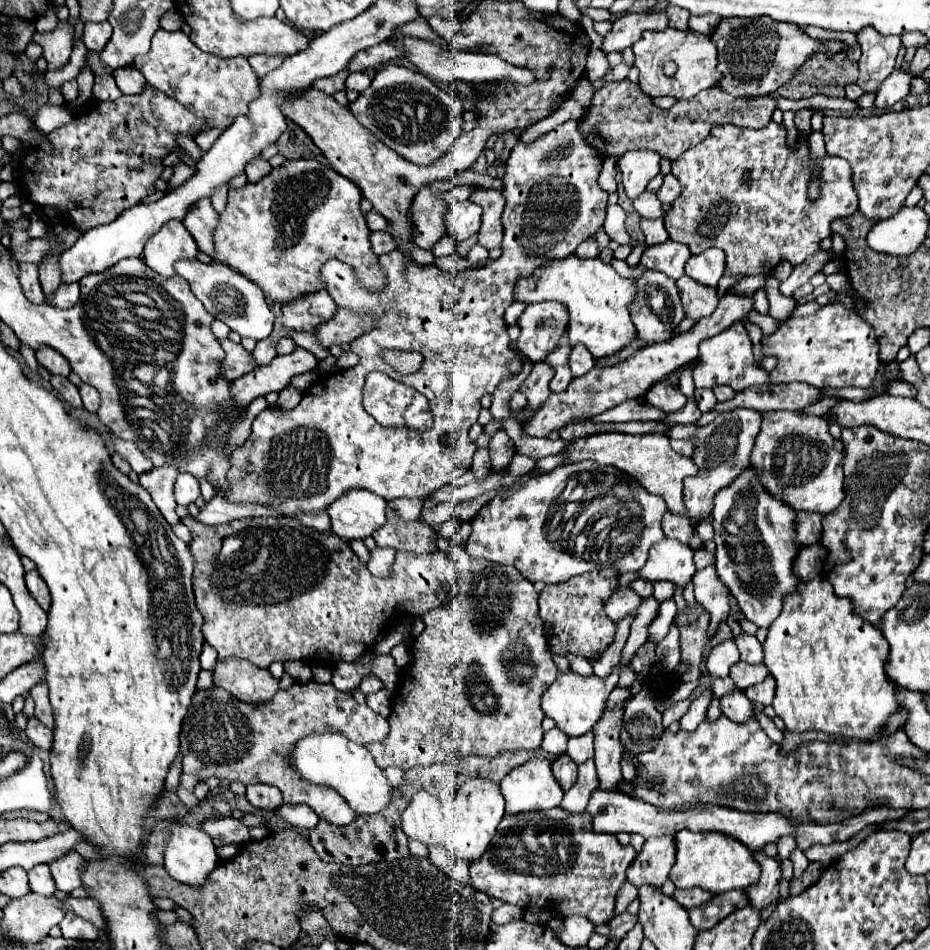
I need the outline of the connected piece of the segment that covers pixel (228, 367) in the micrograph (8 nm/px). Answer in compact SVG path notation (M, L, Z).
M220 340L220 346L226 352L226 356L222 360L222 368L220 368L222 378L226 378L228 382L234 382L236 378L240 378L240 376L248 374L250 370L254 370L252 354L246 352L240 344L234 344L230 340Z

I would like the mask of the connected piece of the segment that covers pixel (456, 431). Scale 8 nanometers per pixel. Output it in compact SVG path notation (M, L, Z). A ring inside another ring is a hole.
M568 120L530 144L522 144L518 140L506 162L506 176L504 176L506 210L502 216L504 222L502 256L496 262L486 264L484 268L466 268L462 272L456 272L454 276L442 272L434 264L422 268L416 262L410 262L410 266L404 268L404 256L398 250L394 250L390 254L378 256L378 266L386 276L386 286L378 292L372 292L364 290L352 266L340 260L328 260L320 270L322 282L326 284L326 292L342 308L374 314L378 318L378 324L374 330L362 334L350 344L354 346L352 350L360 358L360 362L354 368L342 370L342 374L334 372L318 378L316 384L312 384L304 392L302 402L294 410L282 410L278 406L270 406L262 414L258 414L258 418L252 424L250 438L230 456L230 474L228 474L230 490L224 490L222 496L228 502L256 502L262 506L270 506L270 510L276 510L284 516L294 516L326 510L342 494L354 488L366 488L370 492L384 496L386 500L402 496L426 498L430 496L430 492L458 478L462 474L462 468L470 466L472 454L476 450L476 446L468 438L468 430L478 418L480 398L484 394L492 394L502 378L522 368L522 362L508 344L506 324L502 318L506 308L514 302L512 298L514 282L520 276L530 276L538 266L542 266L550 258L564 258L574 254L580 242L584 242L588 236L596 236L598 228L604 222L608 204L608 194L598 184L602 160L604 158L598 158L596 150L590 150L590 146L586 146L582 134L578 134L578 120ZM566 144L574 146L572 156L554 160L554 164L544 162L544 156L548 152ZM562 184L570 184L566 188L566 198ZM382 350L420 352L424 356L424 362L414 374L400 374L390 364L384 362ZM370 370L394 374L394 380L400 380L422 392L430 400L430 410L434 416L432 428L426 432L412 432L406 428L398 430L380 426L362 408L362 386Z

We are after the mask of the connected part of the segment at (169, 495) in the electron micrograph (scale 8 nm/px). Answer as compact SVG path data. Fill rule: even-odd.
M176 466L154 468L152 472L144 472L140 476L140 484L148 490L148 494L154 500L154 504L158 506L158 510L162 512L162 516L166 518L166 522L170 526L180 524L180 518L176 514L176 502L174 502L176 476L178 476L178 468Z

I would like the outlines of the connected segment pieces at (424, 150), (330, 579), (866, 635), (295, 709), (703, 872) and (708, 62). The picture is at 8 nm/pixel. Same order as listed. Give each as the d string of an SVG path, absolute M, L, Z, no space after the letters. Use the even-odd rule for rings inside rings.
M386 66L370 88L350 104L352 114L388 148L414 164L432 164L446 154L462 134L462 104L456 96L438 88L424 74L406 66Z
M186 516L182 520L190 532L192 532L192 542L190 542L190 552L196 560L196 568L194 568L194 594L196 594L196 606L204 616L204 640L216 648L218 658L240 658L240 660L248 660L252 664L256 664L258 668L268 668L272 662L286 662L286 660L312 660L316 656L320 656L320 660L328 660L334 658L334 662L356 662L366 650L370 650L374 646L374 642L378 640L378 636L382 634L388 618L394 614L396 608L406 610L408 614L414 616L424 616L428 610L440 606L436 592L440 590L440 584L436 580L436 576L432 574L430 568L430 554L414 554L414 552L396 552L396 562L394 562L394 574L390 578L378 578L374 574L370 574L370 570L366 570L366 564L360 562L360 558L354 554L354 550L350 548L350 544L342 538L338 538L336 534L322 534L316 530L310 530L306 526L302 526L302 522L296 522L294 518L242 518L242 520L234 520L230 524L220 524L220 526L206 526L196 522L192 516ZM228 536L238 536L244 540L242 548L238 552L234 552L232 556L224 558L220 554L222 542Z
M826 578L802 582L800 588L784 600L782 614L768 628L768 638L762 644L764 664L776 678L774 712L786 724L786 730L800 734L808 730L830 736L854 738L860 742L876 742L888 736L886 724L894 712L900 710L896 700L896 686L886 678L888 642L876 626L864 622L854 614L850 598L838 598Z
M312 680L296 682L292 688L280 690L272 702L260 706L244 704L226 690L212 686L192 696L192 706L182 722L182 770L202 780L218 776L230 782L272 784L282 792L284 804L308 804L320 818L332 824L350 824L358 812L352 810L336 790L314 786L298 778L286 764L286 750L300 738L320 730L340 730L350 740L366 744L368 740L384 740L388 736L388 722L384 716L372 712L366 704L358 704L348 692L340 692L332 684L318 684Z
M676 832L676 862L670 872L670 880L678 888L700 886L712 894L722 894L728 890L746 890L760 878L760 866L752 856L752 850L742 846L736 838L720 832Z
M648 30L642 38L632 46L634 50L634 66L640 70L640 88L656 98L656 96L676 96L676 98L692 98L700 90L712 88L718 84L718 50L710 36L694 32L694 30ZM674 62L674 76L664 74L664 64Z

